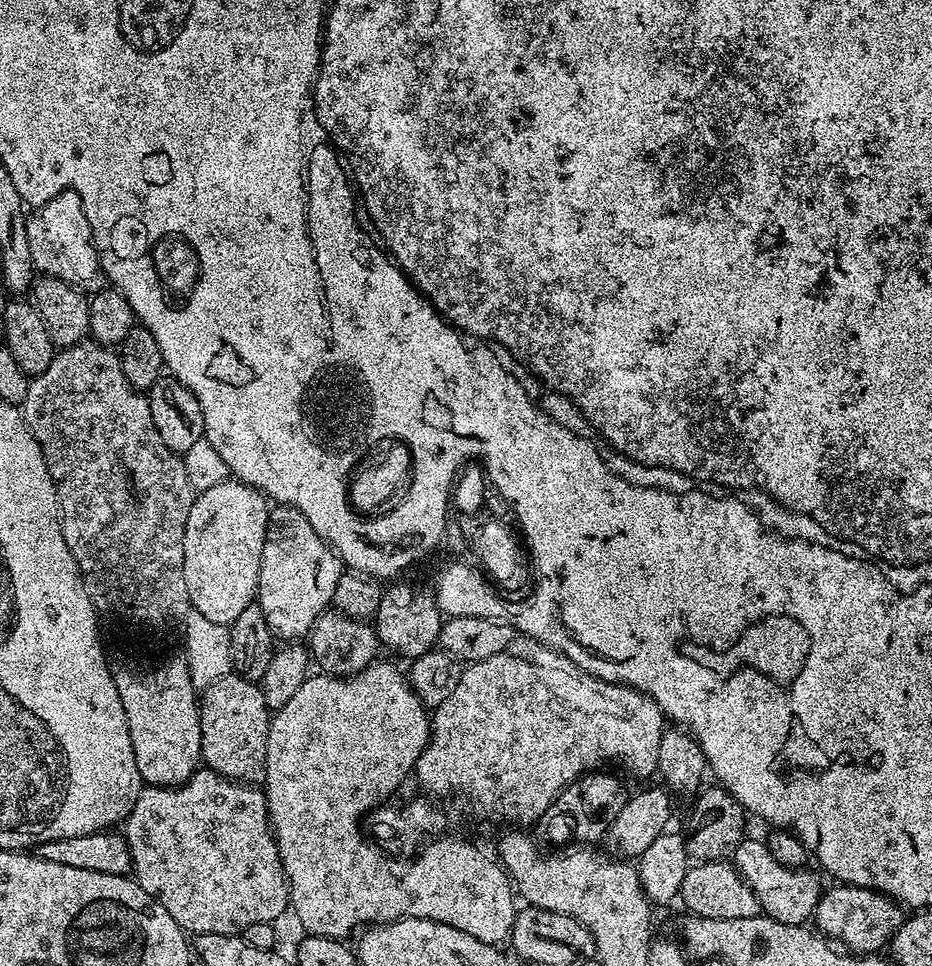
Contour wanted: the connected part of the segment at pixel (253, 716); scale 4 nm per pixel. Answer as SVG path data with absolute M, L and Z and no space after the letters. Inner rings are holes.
M235 674L218 678L209 688L203 689L198 700L200 706L200 754L203 763L213 772L224 776L227 780L239 780L242 784L259 785L264 779L266 770L266 742L268 741L268 721L270 709L266 706L266 698L262 694L259 683L247 680Z

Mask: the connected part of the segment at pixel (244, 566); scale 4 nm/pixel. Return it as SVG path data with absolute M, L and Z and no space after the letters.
M235 478L199 493L190 506L184 535L184 581L191 611L231 626L257 599L258 570L268 529L269 501L264 493Z

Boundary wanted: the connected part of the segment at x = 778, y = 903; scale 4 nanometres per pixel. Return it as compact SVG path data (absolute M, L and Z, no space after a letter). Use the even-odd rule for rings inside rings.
M745 838L730 857L731 863L740 872L740 876L754 890L754 898L758 898L761 913L778 922L807 925L813 919L820 901L822 883L807 867L787 868L777 862L774 854L770 854L767 843L763 839Z

